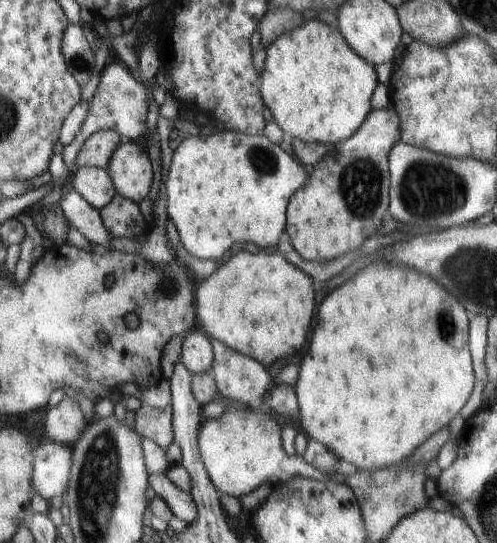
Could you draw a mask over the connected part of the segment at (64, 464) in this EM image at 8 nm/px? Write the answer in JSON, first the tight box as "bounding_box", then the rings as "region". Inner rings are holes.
{"bounding_box":[34,439,74,502],"region":[[[51,439],[37,444],[35,456],[34,489],[51,502],[69,491],[74,468],[72,445]]]}

